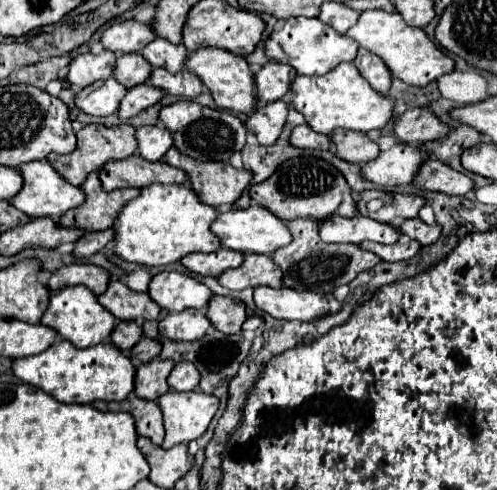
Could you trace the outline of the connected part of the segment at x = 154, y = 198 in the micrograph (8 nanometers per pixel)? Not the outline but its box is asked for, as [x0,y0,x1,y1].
[115,185,221,267]

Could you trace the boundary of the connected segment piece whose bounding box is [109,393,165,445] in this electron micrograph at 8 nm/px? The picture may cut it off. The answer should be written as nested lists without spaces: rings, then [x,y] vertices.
[[[131,393],[125,401],[109,403],[109,411],[129,411],[135,419],[135,427],[139,435],[149,437],[155,445],[163,443],[165,429],[163,429],[163,413],[157,401],[147,401]]]

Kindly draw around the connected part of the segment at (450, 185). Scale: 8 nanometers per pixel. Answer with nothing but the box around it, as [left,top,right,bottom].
[413,159,473,195]

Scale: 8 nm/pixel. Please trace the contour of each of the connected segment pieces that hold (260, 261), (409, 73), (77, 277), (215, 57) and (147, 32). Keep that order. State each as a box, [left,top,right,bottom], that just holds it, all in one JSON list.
[[219,253,281,291],[345,11,455,87],[47,263,111,295],[187,49,257,115],[101,19,155,53]]

